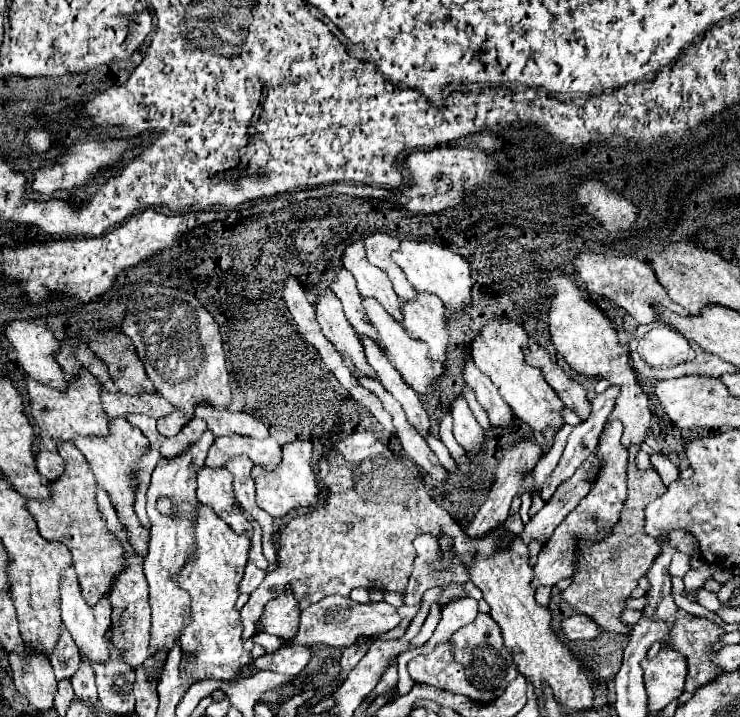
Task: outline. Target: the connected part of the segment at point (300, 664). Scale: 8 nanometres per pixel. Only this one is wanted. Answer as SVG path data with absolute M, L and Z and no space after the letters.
M283 645L271 655L263 655L255 659L255 665L251 669L255 671L275 671L275 673L287 673L287 675L297 675L301 673L307 663L311 661L313 651L311 647L289 647Z

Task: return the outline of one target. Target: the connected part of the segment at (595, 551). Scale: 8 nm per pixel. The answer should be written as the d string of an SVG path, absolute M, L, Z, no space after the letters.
M631 445L629 447L629 469L627 469L629 495L627 495L619 525L599 545L579 545L583 553L579 557L579 569L573 575L573 583L565 591L561 591L561 597L575 611L593 617L601 625L601 629L615 631L625 637L629 637L633 629L631 625L621 621L625 601L631 595L631 591L639 585L639 579L647 577L647 571L651 569L653 561L661 553L659 539L653 539L645 533L645 507L649 501L661 497L667 491L667 487L663 485L655 469L647 469L647 471L637 469L635 465L637 453L639 453L639 445Z

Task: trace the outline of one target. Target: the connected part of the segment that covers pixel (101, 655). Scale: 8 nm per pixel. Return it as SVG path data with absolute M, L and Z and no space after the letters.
M69 567L67 573L65 573L65 581L61 585L61 617L63 617L63 623L65 623L67 631L71 633L73 641L77 643L79 653L83 657L87 657L89 661L105 663L111 657L111 651L109 651L109 645L107 645L107 639L105 639L105 633L107 633L109 625L111 625L109 615L111 615L111 603L109 601L99 601L99 605L95 605L95 609L91 609L83 601L75 571L73 571L73 567Z

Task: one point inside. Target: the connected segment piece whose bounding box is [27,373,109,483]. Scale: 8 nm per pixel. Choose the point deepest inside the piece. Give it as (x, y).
(59, 417)

